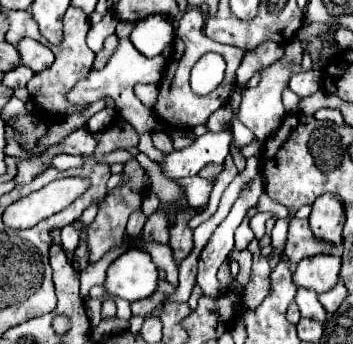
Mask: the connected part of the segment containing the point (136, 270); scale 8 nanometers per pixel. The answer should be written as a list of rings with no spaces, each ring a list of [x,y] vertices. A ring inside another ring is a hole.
[[[136,248],[128,250],[110,264],[104,286],[110,294],[128,302],[148,298],[158,288],[158,266],[150,254]]]

